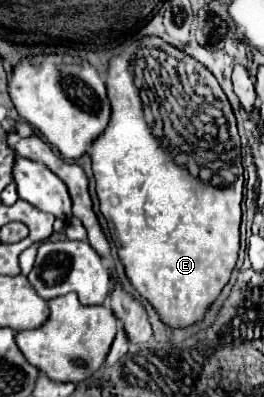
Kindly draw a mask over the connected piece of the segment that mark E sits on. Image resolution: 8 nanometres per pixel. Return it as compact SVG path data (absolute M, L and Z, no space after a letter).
M138 46L126 48L108 66L108 98L112 104L112 118L104 134L92 144L92 170L96 178L96 194L100 200L100 210L108 222L108 228L114 230L120 248L118 256L124 266L124 272L140 294L146 298L152 308L158 312L160 320L170 328L186 328L204 320L208 308L220 296L222 288L230 282L230 276L236 268L238 250L240 250L240 225L242 219L242 180L240 172L236 180L226 188L216 188L204 184L180 168L172 156L160 146L156 136L152 136L140 100L136 84L132 80L130 60Z

